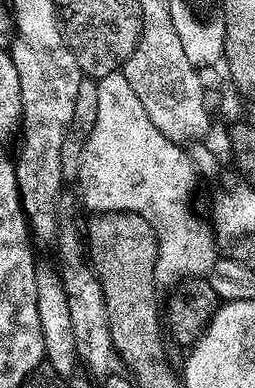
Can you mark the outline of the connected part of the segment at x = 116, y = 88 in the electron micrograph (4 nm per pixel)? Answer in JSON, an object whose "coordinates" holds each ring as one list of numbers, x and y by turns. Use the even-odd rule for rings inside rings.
{"coordinates":[[123,72,108,74,97,79,99,88,99,108,95,116,95,128,91,128,91,136,83,148,83,160,79,164,76,181,81,182,81,198,85,206,94,215,110,214,116,210,130,210,143,216,153,225,157,232,157,263,155,276,158,287,176,287,187,278,208,275,209,270,217,263,218,239,215,230,193,211,193,189,199,183,199,175,193,167,193,159,184,154,182,147,173,142,155,124,151,124,151,116,147,116,147,108,139,104,139,96,127,84,127,76]]}

